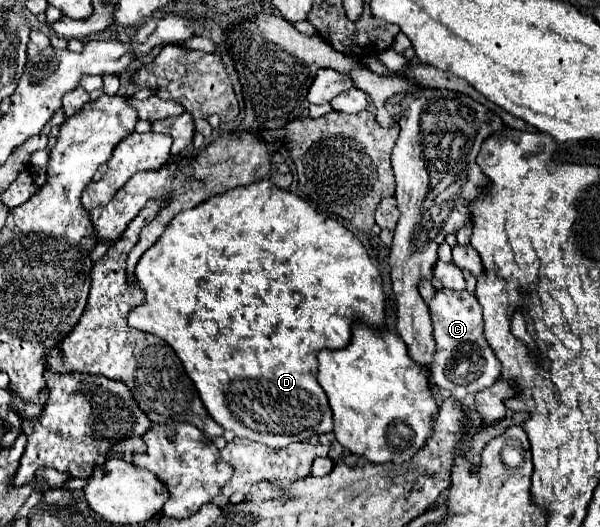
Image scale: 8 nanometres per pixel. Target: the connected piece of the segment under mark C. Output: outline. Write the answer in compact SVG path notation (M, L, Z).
M436 289L434 299L428 303L432 323L434 323L434 339L436 353L430 369L432 381L450 391L450 395L462 401L468 393L478 393L500 379L500 361L494 357L492 347L484 339L484 321L482 309L472 293L452 291L452 289Z

